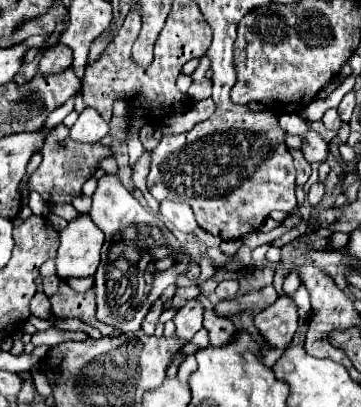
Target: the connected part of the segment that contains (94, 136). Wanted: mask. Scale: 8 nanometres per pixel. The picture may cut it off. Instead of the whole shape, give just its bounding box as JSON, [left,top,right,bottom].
[70,107,108,143]

